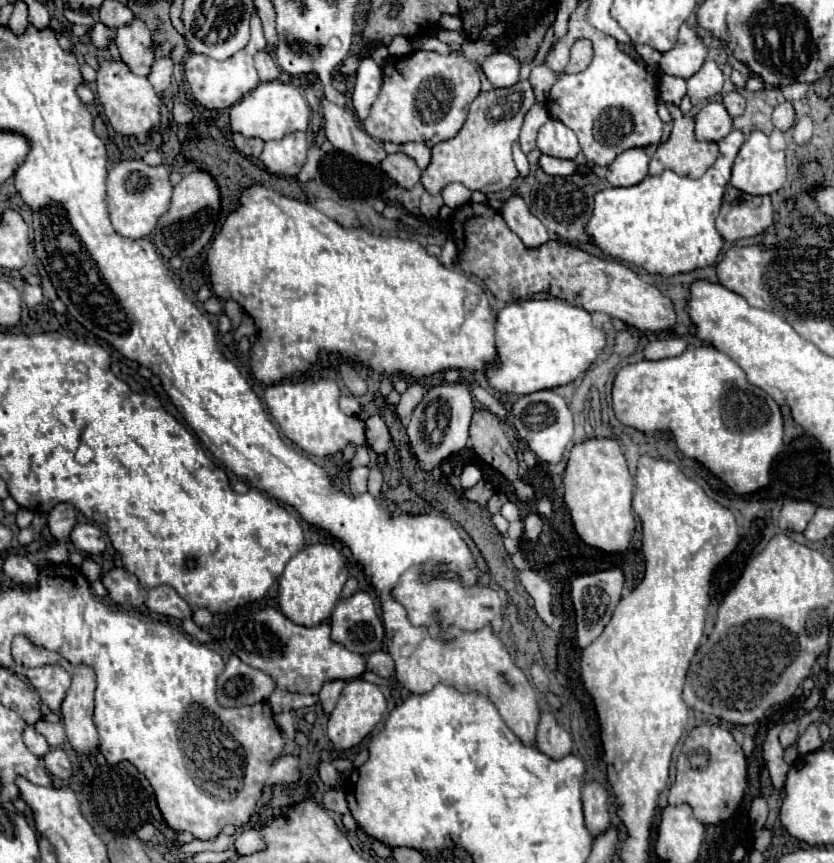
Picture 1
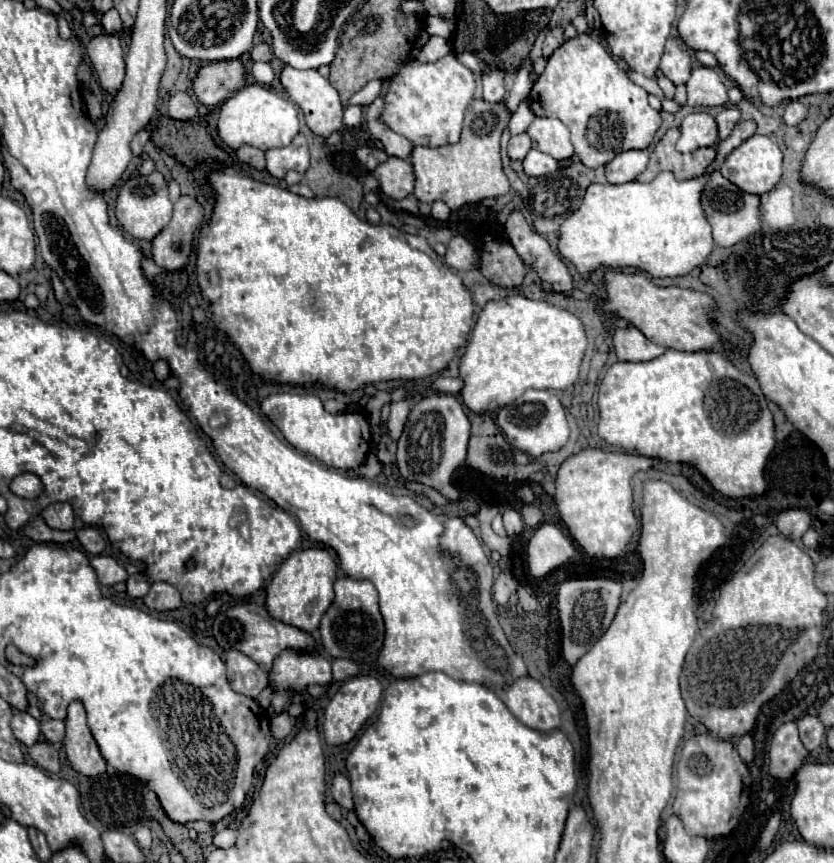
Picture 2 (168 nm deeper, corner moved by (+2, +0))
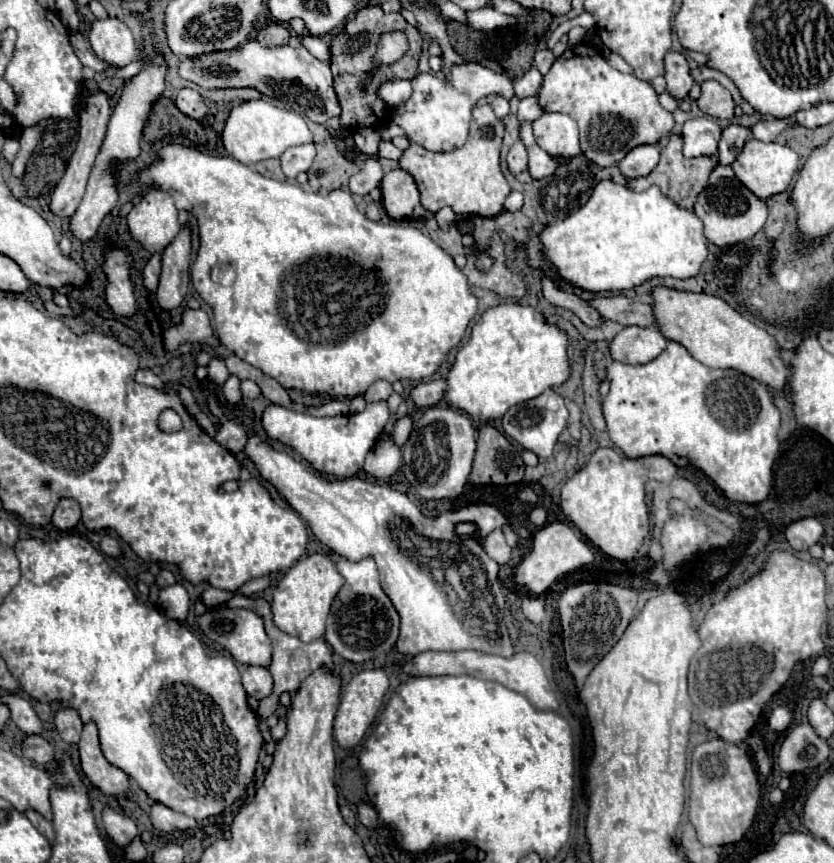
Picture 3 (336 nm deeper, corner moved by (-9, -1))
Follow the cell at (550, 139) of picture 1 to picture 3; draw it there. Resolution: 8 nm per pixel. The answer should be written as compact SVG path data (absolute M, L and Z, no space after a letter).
M544 112L538 120L534 120L532 126L536 144L548 154L574 158L582 152L578 142L578 126L570 116Z

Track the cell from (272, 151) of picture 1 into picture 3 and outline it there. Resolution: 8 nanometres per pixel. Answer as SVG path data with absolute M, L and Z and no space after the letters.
M304 144L304 146L288 148L288 150L280 156L282 172L286 174L288 180L294 180L300 172L306 172L306 170L312 166L314 156L316 156L314 144Z

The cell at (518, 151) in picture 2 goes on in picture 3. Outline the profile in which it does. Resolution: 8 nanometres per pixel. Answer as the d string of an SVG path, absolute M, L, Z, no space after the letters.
M518 140L508 152L508 168L514 176L528 168L528 152L526 152L526 146L522 144L522 140Z

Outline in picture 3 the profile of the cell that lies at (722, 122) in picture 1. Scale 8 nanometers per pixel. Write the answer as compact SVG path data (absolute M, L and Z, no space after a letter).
M700 116L692 118L684 124L682 138L684 138L684 156L714 156L718 152L722 128L718 126L718 120L712 116Z

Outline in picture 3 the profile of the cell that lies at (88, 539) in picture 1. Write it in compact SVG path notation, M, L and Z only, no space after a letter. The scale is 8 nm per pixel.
M102 536L100 540L100 550L106 554L106 556L118 556L120 554L120 544L116 538L112 536Z

